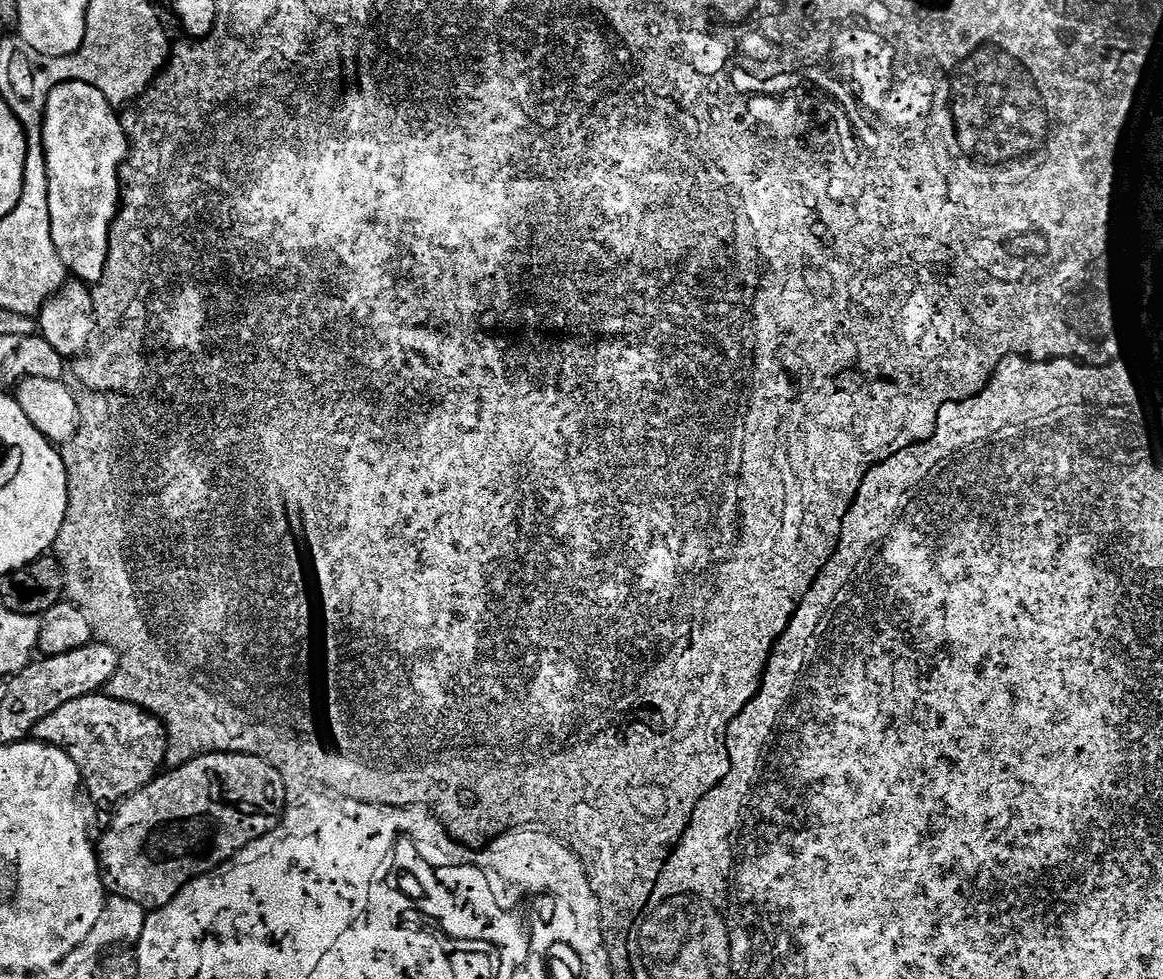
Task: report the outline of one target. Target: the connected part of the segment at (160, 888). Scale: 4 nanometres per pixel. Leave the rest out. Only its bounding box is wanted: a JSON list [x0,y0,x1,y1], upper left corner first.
[98,752,286,910]

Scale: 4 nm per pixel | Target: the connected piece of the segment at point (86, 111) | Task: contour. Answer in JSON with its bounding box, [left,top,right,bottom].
[43,81,128,286]

